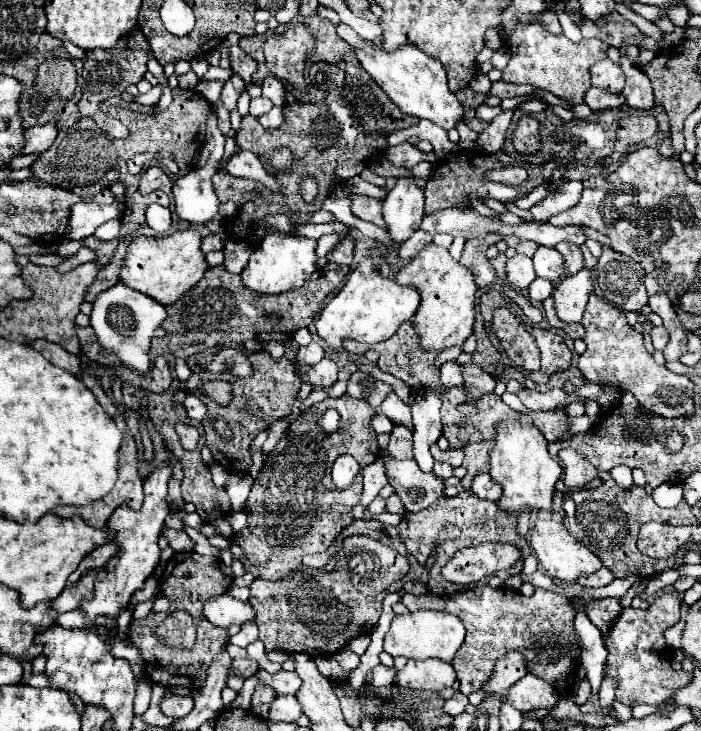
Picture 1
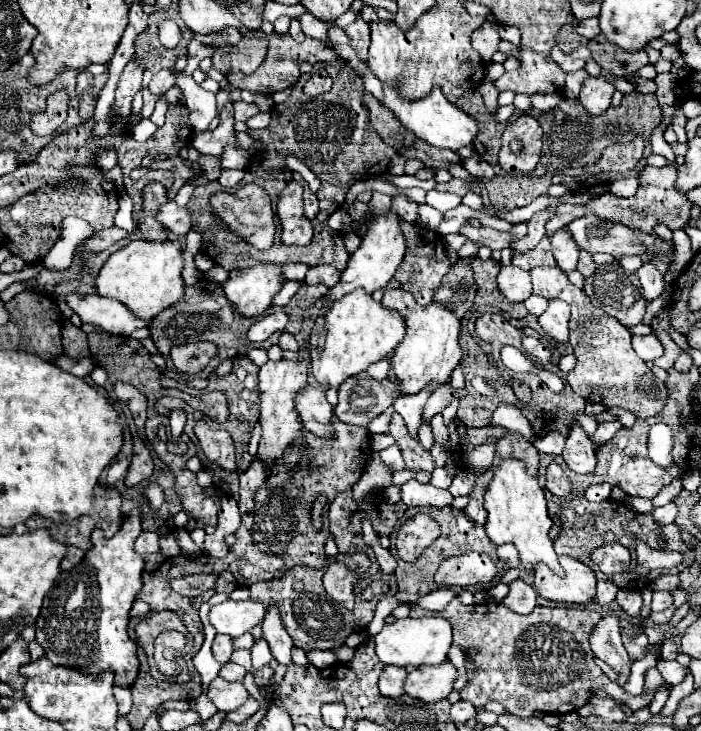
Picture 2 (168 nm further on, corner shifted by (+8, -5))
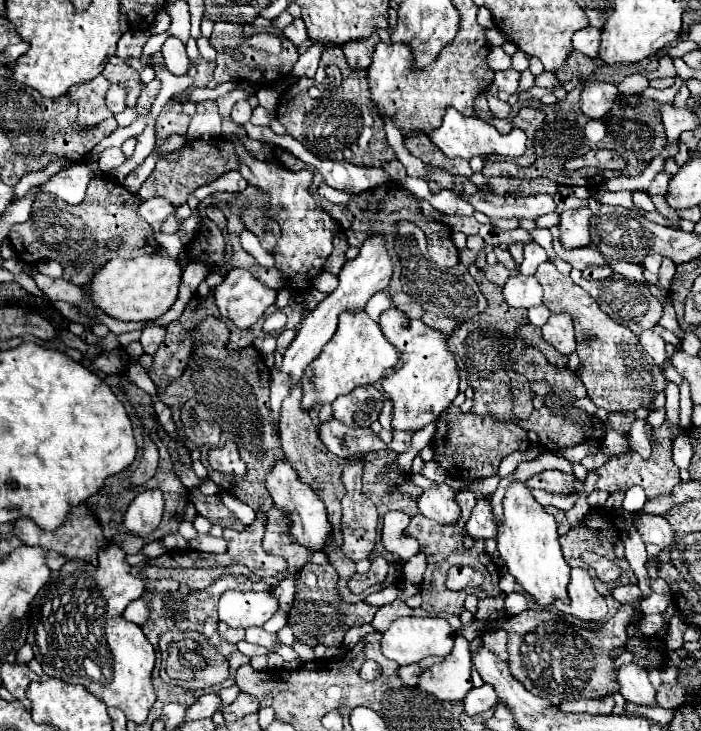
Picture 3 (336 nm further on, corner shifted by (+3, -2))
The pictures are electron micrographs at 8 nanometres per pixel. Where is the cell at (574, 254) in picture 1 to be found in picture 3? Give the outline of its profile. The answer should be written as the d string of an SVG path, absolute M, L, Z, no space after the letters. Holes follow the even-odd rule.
M577 208L577 210L565 210L561 214L561 222L559 222L559 230L561 230L561 244L567 250L575 250L575 248L583 248L589 246L591 238L589 238L589 216L591 210L589 208Z

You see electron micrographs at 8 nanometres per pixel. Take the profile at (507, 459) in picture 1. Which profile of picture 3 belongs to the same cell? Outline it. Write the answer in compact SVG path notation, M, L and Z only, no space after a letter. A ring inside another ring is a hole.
M513 480L503 498L503 522L499 524L497 550L507 564L509 574L531 594L541 606L551 604L555 598L567 600L569 566L563 558L553 514L541 506L531 490L521 480Z

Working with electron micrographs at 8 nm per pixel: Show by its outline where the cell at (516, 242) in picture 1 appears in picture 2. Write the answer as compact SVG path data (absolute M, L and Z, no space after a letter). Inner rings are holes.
M548 235L538 243L538 247L536 247L534 251L530 251L530 253L526 253L526 255L522 255L522 253L514 253L512 263L514 263L516 267L522 267L524 271L530 271L530 269L534 269L534 267L538 267L538 265L558 267L556 261L554 261L554 257L552 257L550 237L548 237Z

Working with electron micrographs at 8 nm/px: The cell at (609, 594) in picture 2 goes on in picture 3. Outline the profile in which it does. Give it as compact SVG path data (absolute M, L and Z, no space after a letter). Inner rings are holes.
M619 584L613 592L611 592L611 596L617 600L617 602L635 602L635 600L641 600L641 590L639 590L639 586L633 586L633 584L629 584L629 586L623 586L623 584Z

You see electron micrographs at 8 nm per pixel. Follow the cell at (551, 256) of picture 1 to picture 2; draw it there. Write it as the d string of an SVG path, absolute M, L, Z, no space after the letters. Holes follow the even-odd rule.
M534 267L530 271L534 295L540 295L544 299L562 299L572 309L570 319L570 343L574 347L576 367L568 373L568 383L590 403L602 403L606 407L620 407L626 411L632 411L638 419L648 419L660 413L660 409L666 405L668 389L666 385L654 377L652 369L636 357L636 351L630 343L630 331L624 329L614 317L606 315L602 309L594 307L590 297L574 287L566 273L558 267Z

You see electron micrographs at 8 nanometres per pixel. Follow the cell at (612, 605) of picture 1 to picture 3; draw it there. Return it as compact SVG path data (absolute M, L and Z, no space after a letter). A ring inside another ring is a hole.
M629 662L623 664L619 668L617 674L619 686L621 686L621 694L627 702L643 706L643 704L653 704L655 702L655 688L647 678L647 670L643 670L643 666Z

